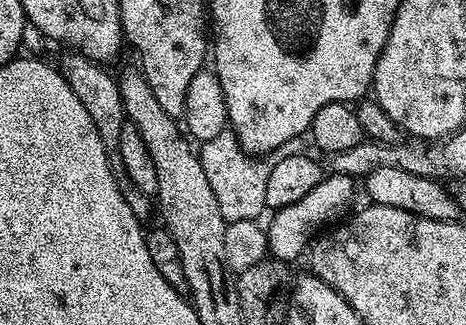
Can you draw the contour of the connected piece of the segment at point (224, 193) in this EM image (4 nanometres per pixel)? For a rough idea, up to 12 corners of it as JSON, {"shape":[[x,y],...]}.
{"shape":[[226,129],[197,153],[226,222],[266,211],[273,164],[310,154],[306,135],[251,155]]}

